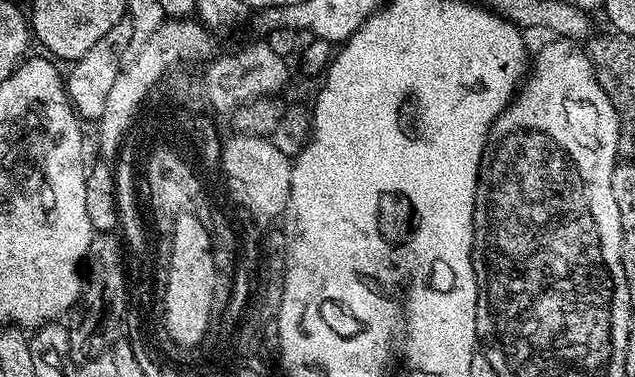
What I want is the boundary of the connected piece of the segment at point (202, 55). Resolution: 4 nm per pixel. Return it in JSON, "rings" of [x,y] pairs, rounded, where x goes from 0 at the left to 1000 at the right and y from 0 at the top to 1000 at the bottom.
{"rings":[[[266,45],[252,66],[249,85],[243,85],[220,117],[214,154],[203,156],[178,220],[164,292],[151,324],[156,350],[154,387],[159,408],[167,416],[162,422],[176,424],[187,411],[191,379],[206,347],[214,276],[220,271],[224,249],[250,231],[265,175],[294,154],[301,154],[309,170],[321,170],[342,141],[340,111],[334,98],[335,82],[313,53],[304,53],[301,45]]]}

